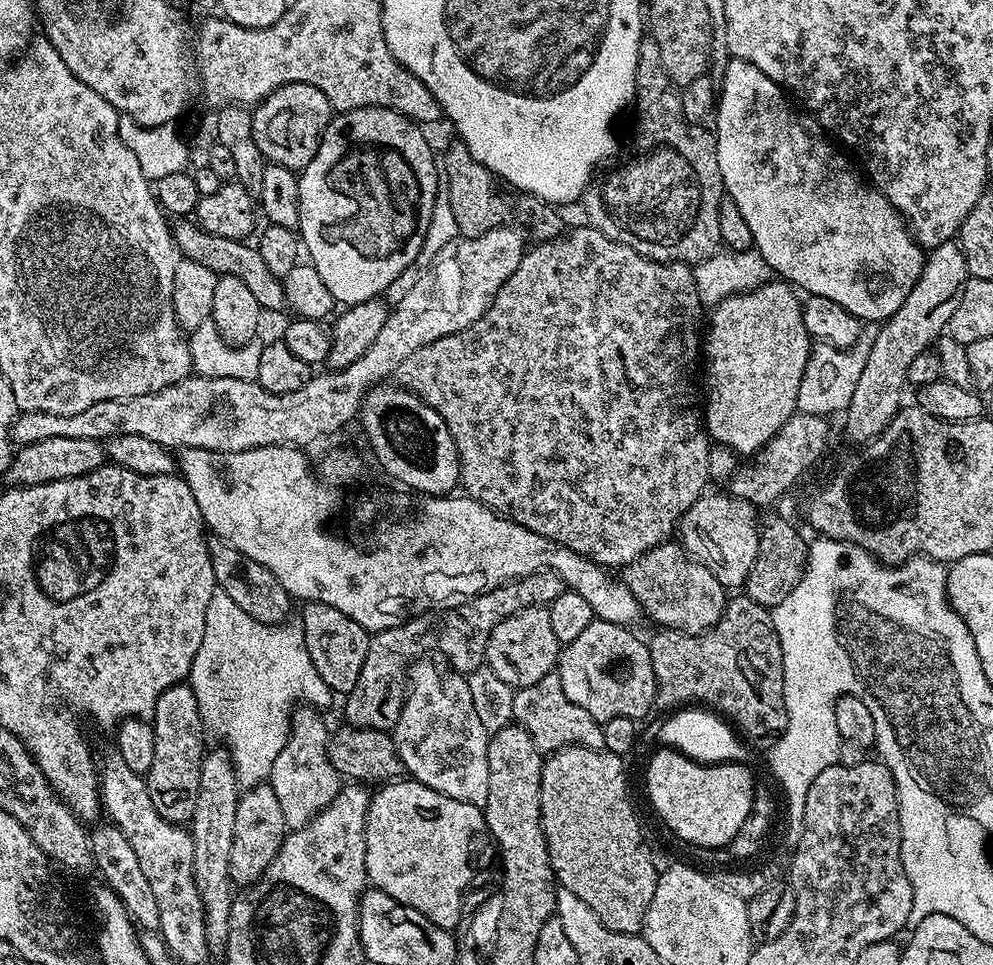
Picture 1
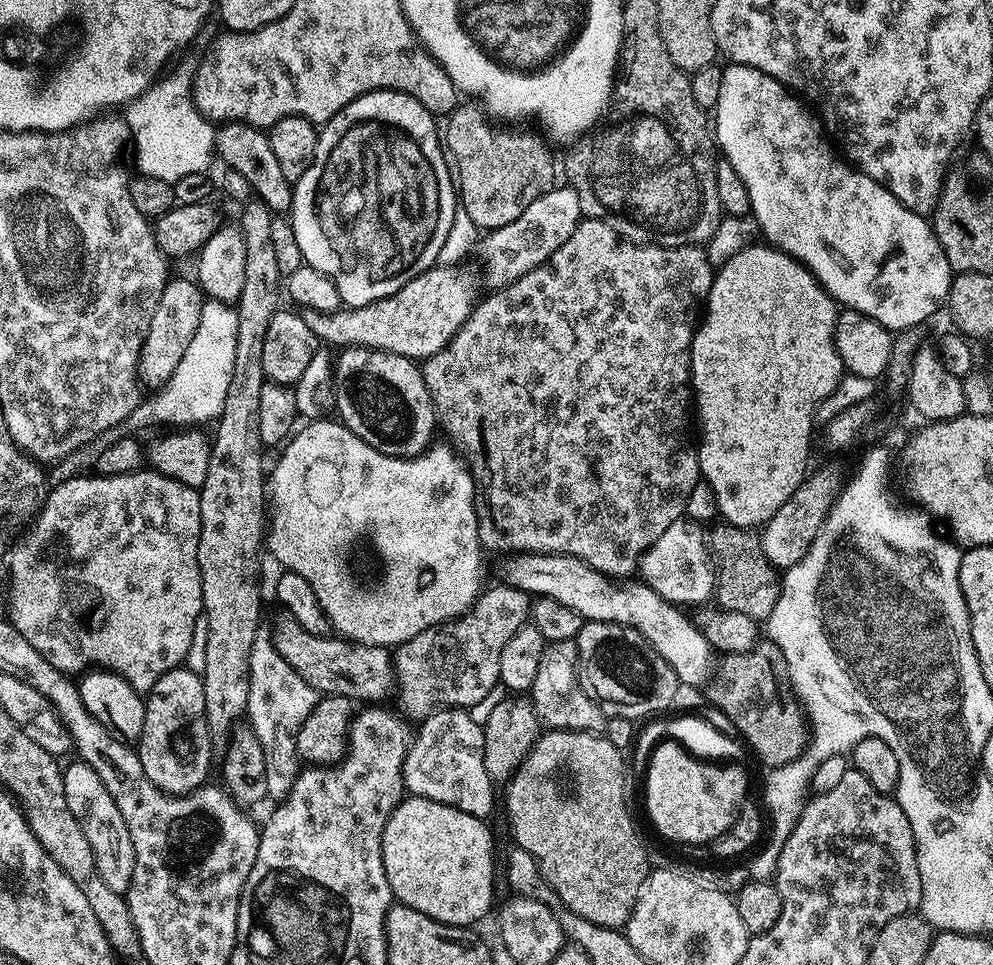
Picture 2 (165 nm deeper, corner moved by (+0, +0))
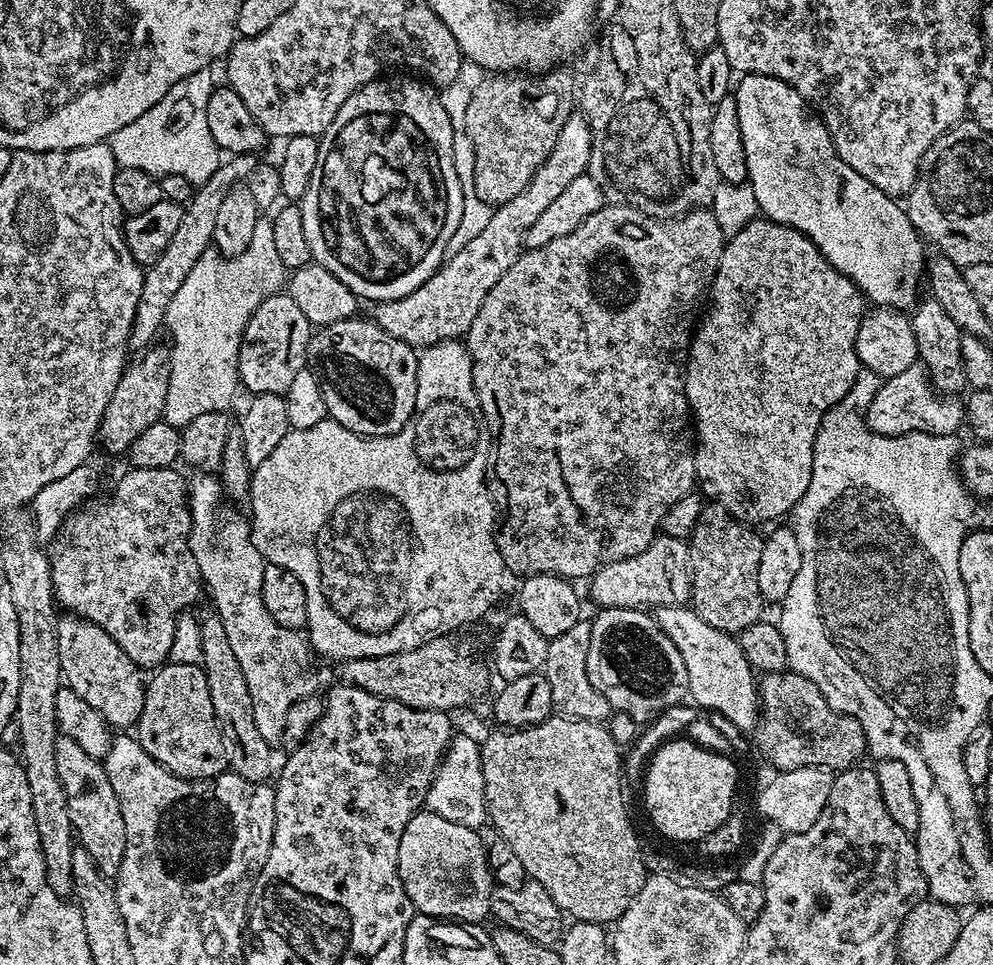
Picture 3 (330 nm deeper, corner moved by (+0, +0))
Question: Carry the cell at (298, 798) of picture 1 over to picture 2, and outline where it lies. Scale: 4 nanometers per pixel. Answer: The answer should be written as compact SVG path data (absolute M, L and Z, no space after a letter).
M257 635L250 650L250 698L246 720L254 730L258 742L262 742L262 754L266 754L266 790L268 800L286 800L292 793L296 777L302 771L302 761L296 749L298 730L310 718L318 693L278 654L267 635Z

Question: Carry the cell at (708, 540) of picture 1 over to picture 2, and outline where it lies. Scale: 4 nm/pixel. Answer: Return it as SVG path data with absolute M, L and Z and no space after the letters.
M681 518L674 521L640 560L638 572L643 583L649 584L659 596L677 606L703 605L713 599L716 591L717 569L710 559L706 532L700 528L703 527L695 520Z

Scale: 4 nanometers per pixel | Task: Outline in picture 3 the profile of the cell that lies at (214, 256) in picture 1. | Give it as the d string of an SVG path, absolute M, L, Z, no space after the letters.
M573 114L562 122L562 130L558 130L558 139L554 141L554 150L538 166L534 178L518 194L518 198L510 198L510 202L499 205L493 211L486 230L470 242L459 245L456 253L449 255L436 271L422 280L420 285L412 289L410 294L402 298L384 298L374 313L376 324L382 330L394 334L411 348L423 350L441 344L447 340L460 340L470 330L470 322L474 322L474 314L478 314L478 306L490 294L494 282L514 266L524 248L524 232L538 222L538 218L546 211L546 206L574 182L574 178L585 175L590 162L590 146L592 135L588 120L583 114Z

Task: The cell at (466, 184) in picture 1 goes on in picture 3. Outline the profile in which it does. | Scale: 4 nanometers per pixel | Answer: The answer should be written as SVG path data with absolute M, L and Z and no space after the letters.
M549 70L543 74L488 74L474 90L470 102L466 102L466 122L463 132L474 146L474 190L482 202L499 206L518 198L522 190L534 178L538 166L546 162L562 122L574 112L574 84L572 76L564 70Z

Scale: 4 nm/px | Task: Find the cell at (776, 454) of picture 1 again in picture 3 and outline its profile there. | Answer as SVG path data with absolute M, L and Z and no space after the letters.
M919 362L907 367L902 374L885 379L879 387L878 394L874 394L874 402L864 409L864 421L874 434L905 436L911 432L921 432L927 436L952 438L960 427L965 427L963 403L937 392L928 378L928 371Z

